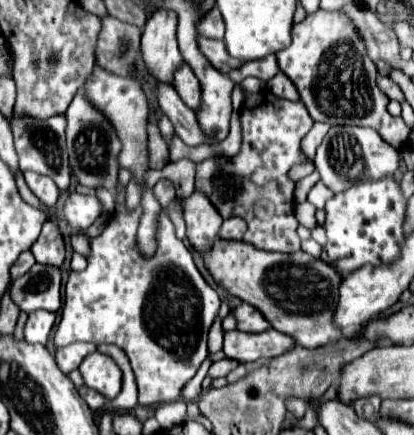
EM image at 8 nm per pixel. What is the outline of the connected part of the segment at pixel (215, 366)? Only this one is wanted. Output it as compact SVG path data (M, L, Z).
M220 359L220 361L214 361L208 369L208 375L214 379L214 377L224 377L230 369L236 367L236 361L230 361L230 359Z

